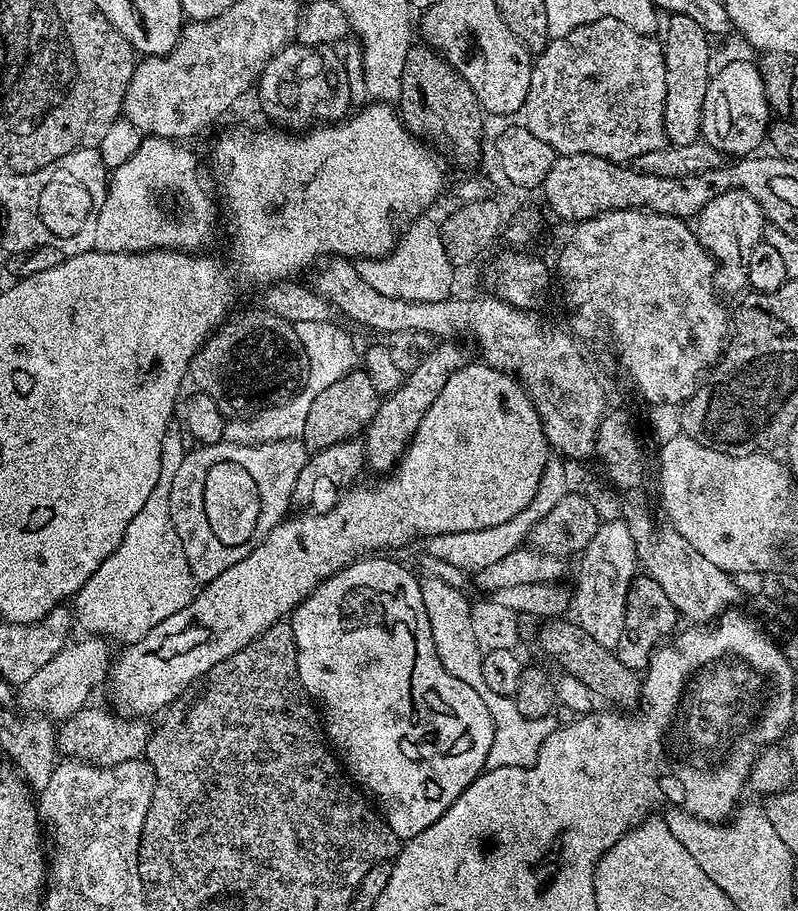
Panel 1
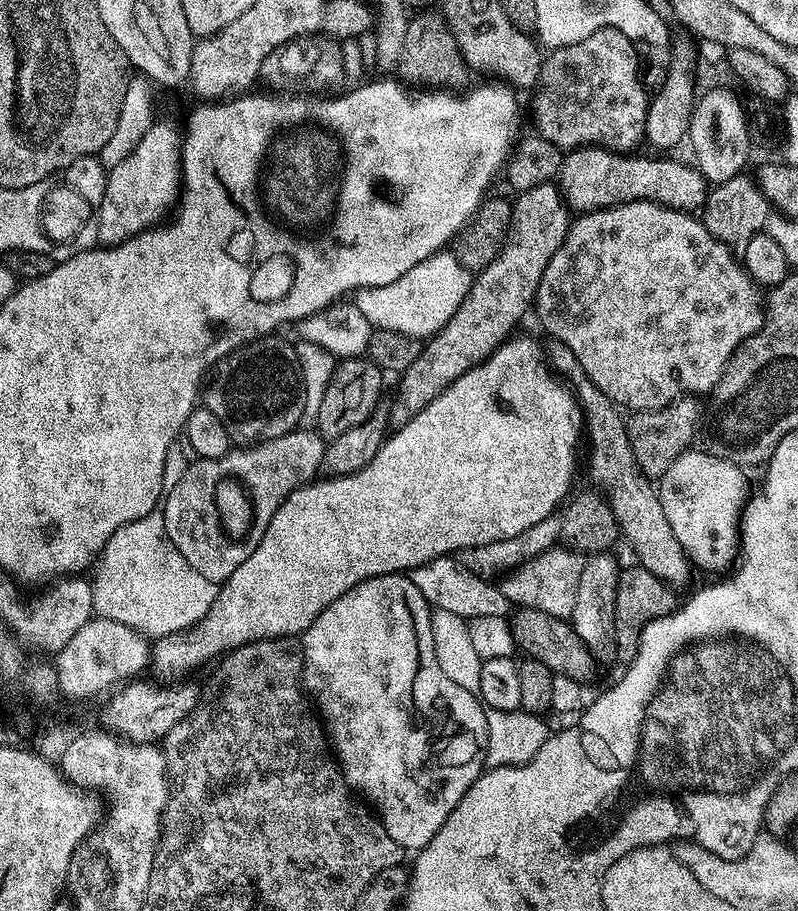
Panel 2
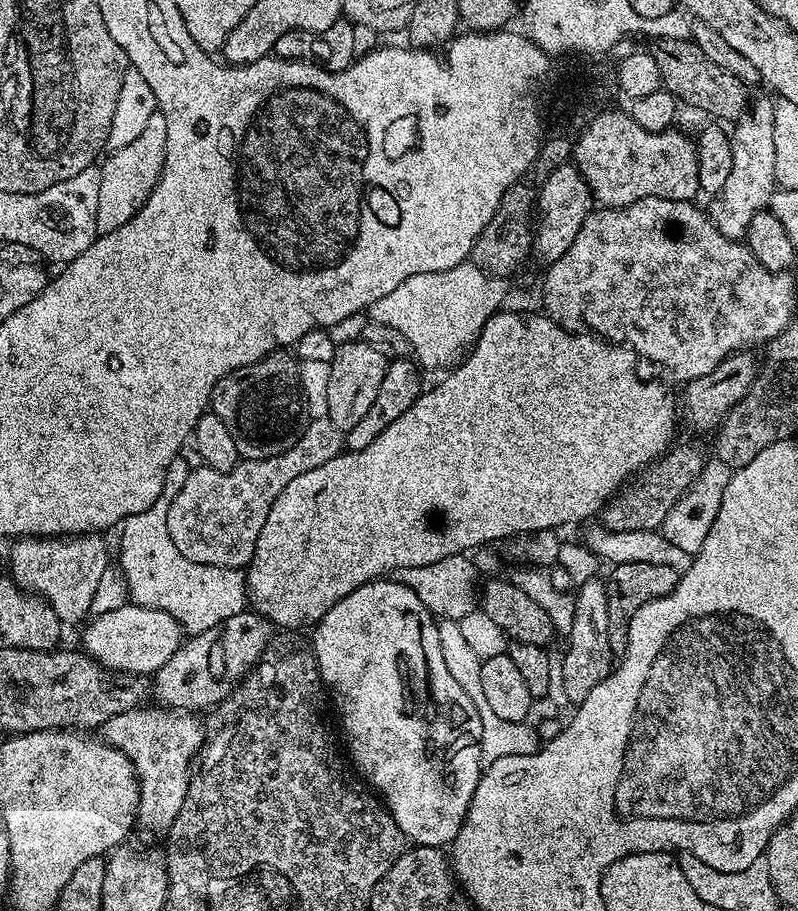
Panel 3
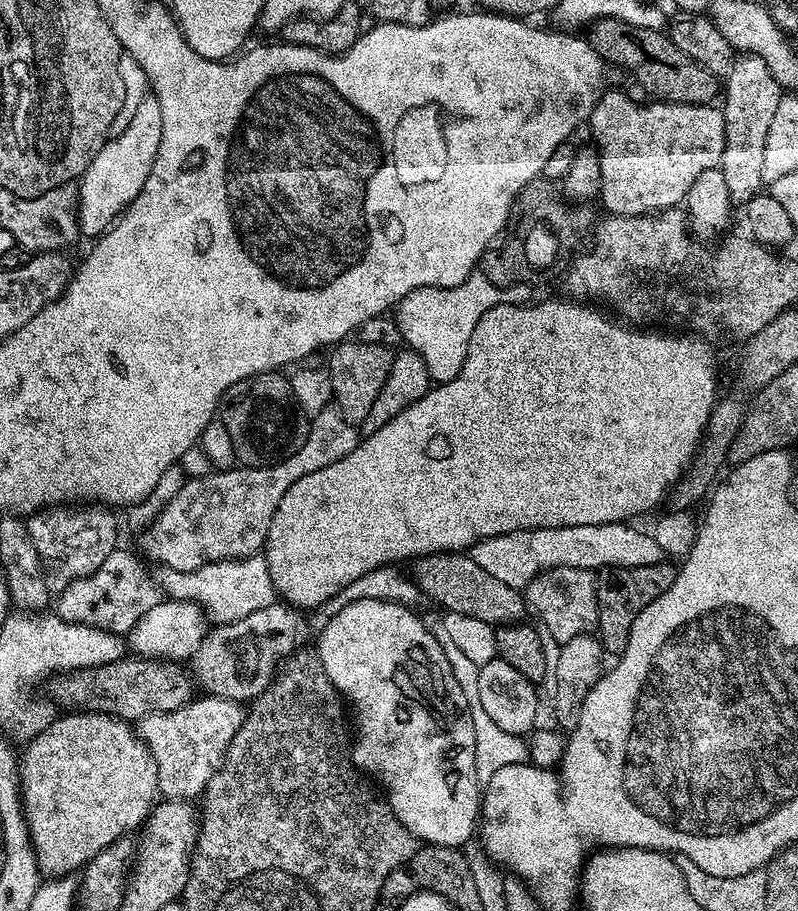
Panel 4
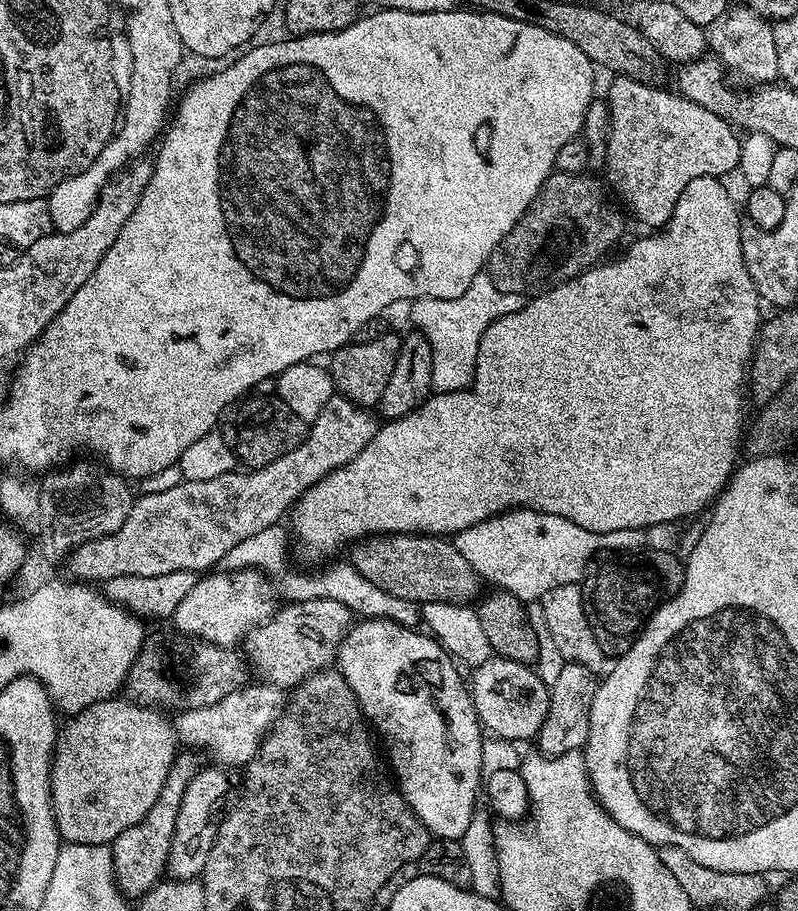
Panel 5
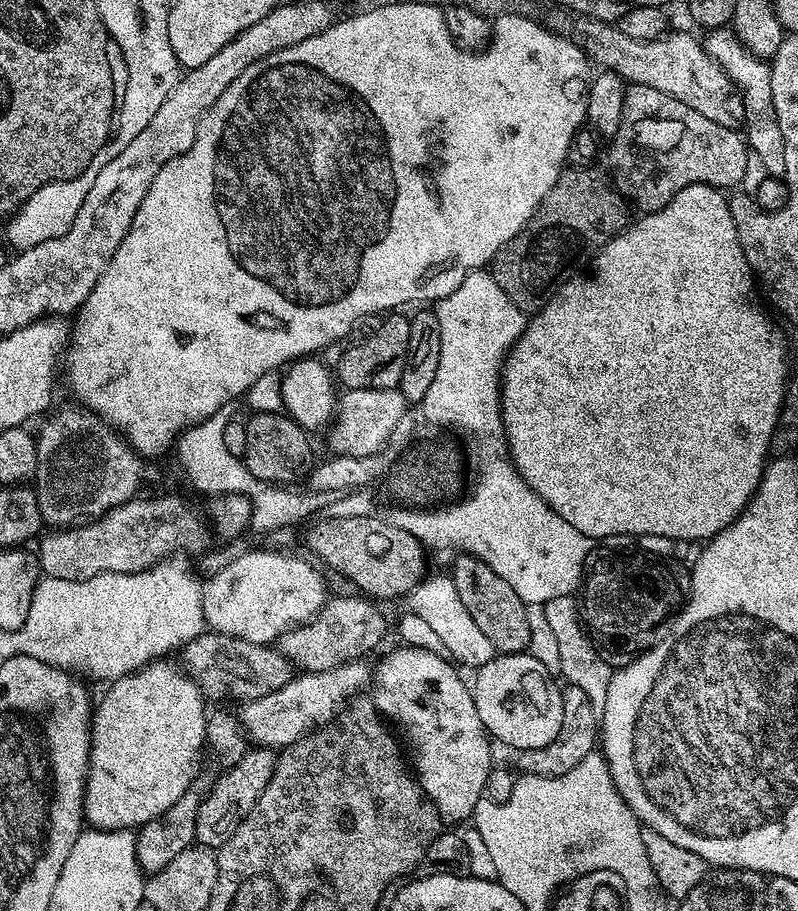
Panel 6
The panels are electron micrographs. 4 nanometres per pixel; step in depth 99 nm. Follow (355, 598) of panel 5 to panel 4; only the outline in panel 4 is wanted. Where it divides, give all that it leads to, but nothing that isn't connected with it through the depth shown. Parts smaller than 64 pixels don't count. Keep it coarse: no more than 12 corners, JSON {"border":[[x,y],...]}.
{"border":[[263,555],[163,569],[169,598],[217,625],[277,603]]}

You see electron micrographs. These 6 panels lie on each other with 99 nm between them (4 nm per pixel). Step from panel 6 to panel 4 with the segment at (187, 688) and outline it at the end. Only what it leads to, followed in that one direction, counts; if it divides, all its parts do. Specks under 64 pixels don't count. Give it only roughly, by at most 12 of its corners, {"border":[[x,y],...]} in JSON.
{"border":[[73,711],[27,741],[20,803],[45,877],[157,803],[133,725]]}

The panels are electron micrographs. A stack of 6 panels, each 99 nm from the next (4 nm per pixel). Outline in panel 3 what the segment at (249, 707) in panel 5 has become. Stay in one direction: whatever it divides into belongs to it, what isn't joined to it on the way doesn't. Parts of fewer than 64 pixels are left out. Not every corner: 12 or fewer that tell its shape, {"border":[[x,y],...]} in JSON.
{"border":[[141,706],[102,740],[140,784],[139,827],[164,834],[206,743],[195,715]]}

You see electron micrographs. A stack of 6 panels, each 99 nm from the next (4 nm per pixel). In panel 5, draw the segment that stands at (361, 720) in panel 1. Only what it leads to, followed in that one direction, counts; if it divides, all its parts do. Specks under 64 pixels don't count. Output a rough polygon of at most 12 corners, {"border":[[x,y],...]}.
{"border":[[361,619],[338,670],[410,810],[460,840],[482,725],[439,640]]}

